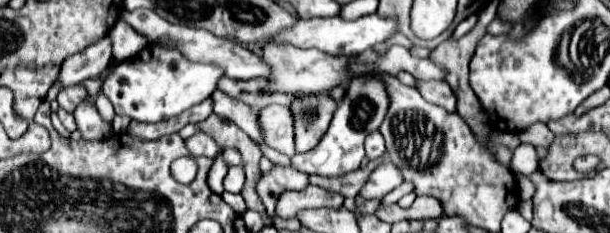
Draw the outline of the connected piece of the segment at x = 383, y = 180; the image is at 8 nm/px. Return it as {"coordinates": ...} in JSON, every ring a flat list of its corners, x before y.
{"coordinates":[[383,162,383,164,379,164,379,168,375,168,371,172,371,176,367,178,359,196,363,196,363,198,383,198,387,192,397,188,401,182,403,182,401,172,397,172,397,168,391,166,391,162]]}

